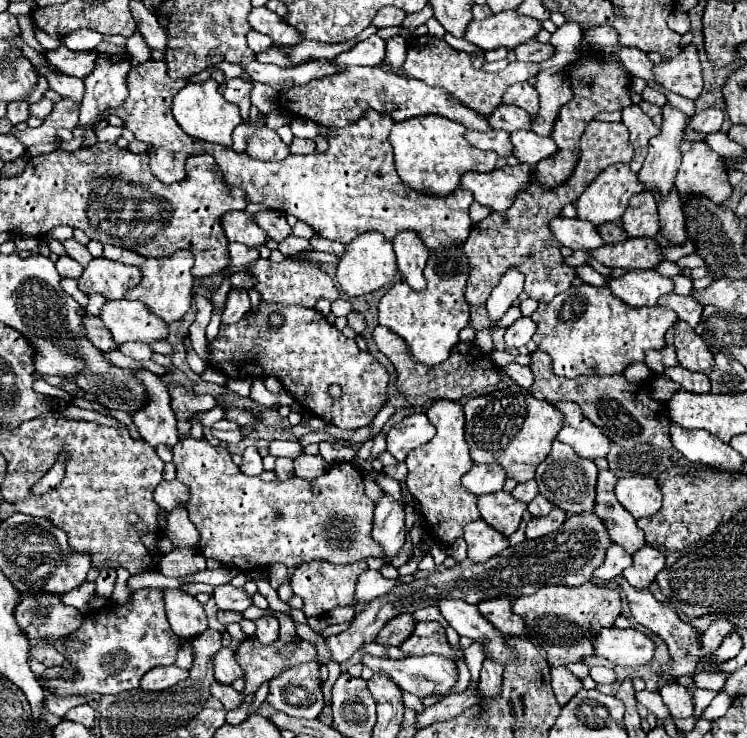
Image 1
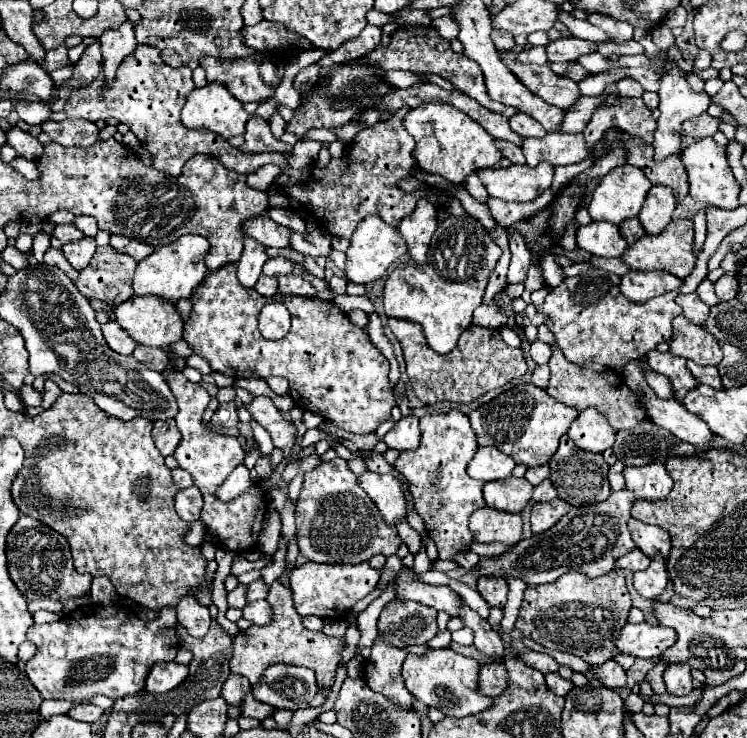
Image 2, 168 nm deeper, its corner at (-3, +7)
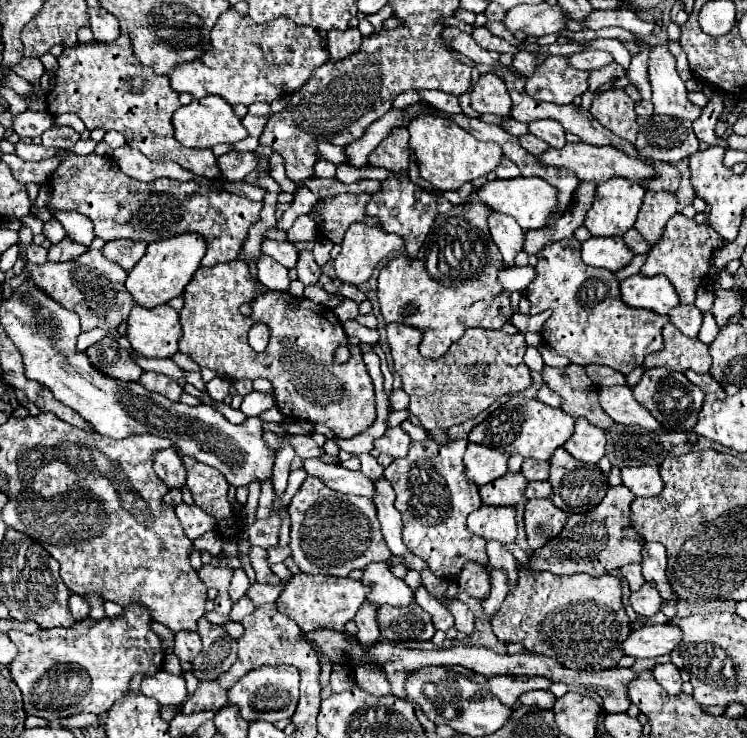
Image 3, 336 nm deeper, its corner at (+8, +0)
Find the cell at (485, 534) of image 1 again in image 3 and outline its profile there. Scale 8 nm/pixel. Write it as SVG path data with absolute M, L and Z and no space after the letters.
M482 505L468 515L468 529L486 541L494 539L500 543L514 543L516 531L516 509L514 507L488 507Z

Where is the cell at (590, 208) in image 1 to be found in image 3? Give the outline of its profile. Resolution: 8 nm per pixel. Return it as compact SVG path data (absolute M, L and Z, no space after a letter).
M620 177L608 179L598 185L596 201L584 225L594 237L624 235L634 227L642 199L644 187Z

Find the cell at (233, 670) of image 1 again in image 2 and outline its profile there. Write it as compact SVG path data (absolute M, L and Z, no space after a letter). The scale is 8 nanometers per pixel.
M229 674L223 688L221 688L221 696L229 702L229 704L235 704L235 706L241 706L243 702L243 696L251 690L251 684L245 676L239 676L239 674Z

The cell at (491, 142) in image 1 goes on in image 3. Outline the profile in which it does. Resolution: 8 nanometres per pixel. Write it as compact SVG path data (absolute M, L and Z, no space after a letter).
M502 159L502 163L494 169L494 175L496 179L512 179L512 177L520 177L520 171L510 159Z

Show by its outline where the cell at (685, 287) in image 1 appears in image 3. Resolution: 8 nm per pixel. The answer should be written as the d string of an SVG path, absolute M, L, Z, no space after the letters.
M704 313L704 323L702 323L702 329L700 329L700 335L698 339L704 343L704 345L710 345L718 335L718 325L712 317L712 313Z

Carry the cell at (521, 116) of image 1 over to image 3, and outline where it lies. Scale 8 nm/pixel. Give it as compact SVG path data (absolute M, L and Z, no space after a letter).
M524 135L524 137L520 137L520 145L522 145L528 153L532 153L534 157L536 157L536 155L542 155L544 151L550 149L548 143L544 143L542 139L538 139L538 137L534 137L534 135Z

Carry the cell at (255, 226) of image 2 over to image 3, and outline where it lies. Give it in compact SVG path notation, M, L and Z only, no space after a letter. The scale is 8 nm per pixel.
M264 239L262 253L274 257L286 269L294 269L296 261L298 261L298 249L296 249L296 245L288 243L288 241L270 241L270 239Z

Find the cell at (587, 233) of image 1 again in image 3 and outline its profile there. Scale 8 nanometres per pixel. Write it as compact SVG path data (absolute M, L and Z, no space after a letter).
M590 237L582 243L582 261L590 267L620 271L632 261L632 251L622 237Z

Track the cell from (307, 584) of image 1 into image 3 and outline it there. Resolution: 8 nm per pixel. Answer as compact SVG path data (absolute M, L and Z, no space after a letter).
M298 573L290 579L290 583L280 593L276 607L280 613L296 621L296 625L302 631L314 631L320 627L344 631L346 623L354 619L358 607L368 595L368 587L360 581L354 581L350 577L330 577L330 575L306 575Z

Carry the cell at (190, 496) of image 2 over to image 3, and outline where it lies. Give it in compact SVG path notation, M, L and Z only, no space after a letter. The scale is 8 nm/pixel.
M180 503L176 507L176 517L180 519L186 537L192 539L192 541L202 537L204 533L216 529L216 521L208 513L204 513L200 507L196 507L196 505Z

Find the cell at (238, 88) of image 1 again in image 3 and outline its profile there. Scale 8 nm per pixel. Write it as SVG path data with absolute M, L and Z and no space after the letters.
M230 151L230 153L222 155L222 157L218 157L216 165L220 167L222 179L226 179L226 181L242 181L256 167L256 155L254 153Z

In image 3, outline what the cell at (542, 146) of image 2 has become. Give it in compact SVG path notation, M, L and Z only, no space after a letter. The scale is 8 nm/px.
M582 141L580 143L568 143L562 149L546 151L542 157L538 157L538 161L544 163L544 165L570 169L570 171L574 171L578 175L580 181L594 181L594 183L604 183L604 181L608 181L612 177L624 177L624 179L628 179L632 183L642 185L646 179L656 177L656 171L654 171L654 167L650 163L628 157L626 153L622 153L616 147L596 147L596 145L588 145L588 143L582 143Z

